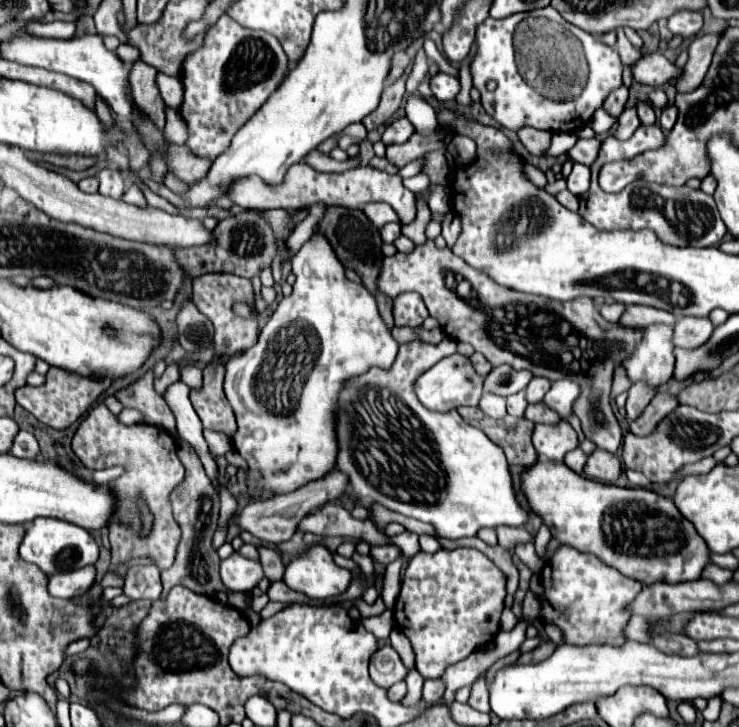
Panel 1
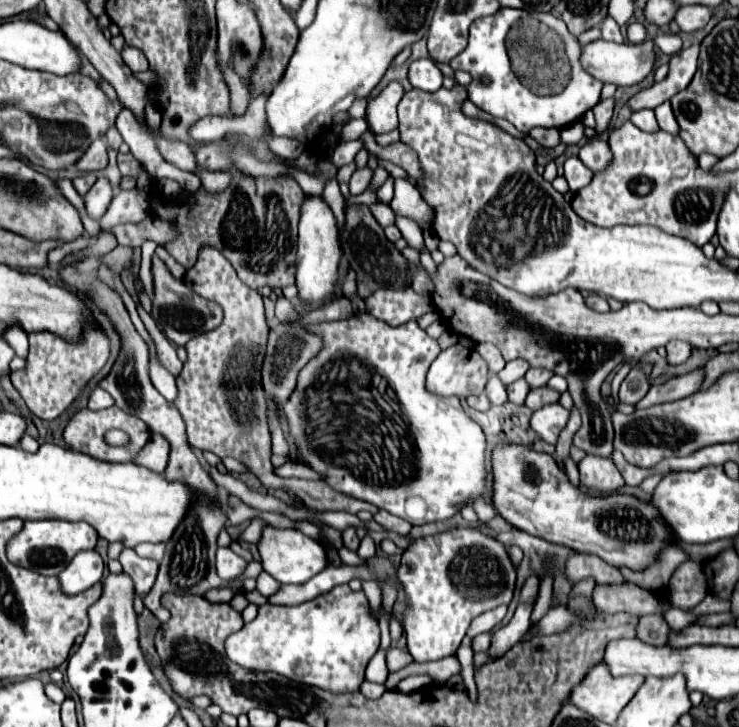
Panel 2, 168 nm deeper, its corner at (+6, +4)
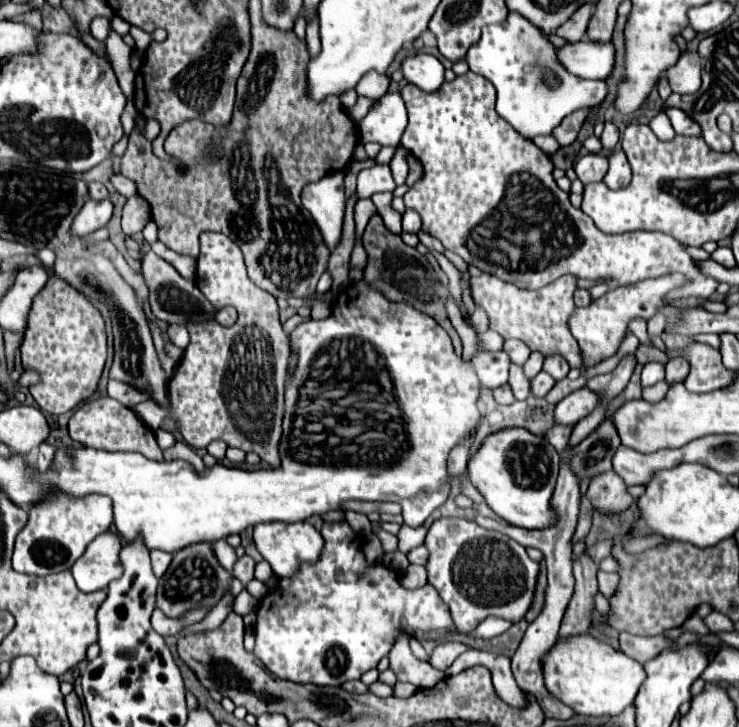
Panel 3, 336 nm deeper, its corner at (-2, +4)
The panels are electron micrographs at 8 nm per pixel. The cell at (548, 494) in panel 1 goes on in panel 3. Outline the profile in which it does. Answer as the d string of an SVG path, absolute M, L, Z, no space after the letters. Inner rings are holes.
M499 429L487 435L477 453L469 459L469 479L485 497L485 503L507 523L525 529L543 529L553 525L549 499L559 473L559 453L527 429Z

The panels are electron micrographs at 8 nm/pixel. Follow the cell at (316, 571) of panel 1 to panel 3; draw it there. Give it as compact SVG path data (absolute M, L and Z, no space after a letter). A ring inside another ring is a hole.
M307 521L299 523L259 523L253 529L253 541L257 551L263 555L263 559L271 565L277 577L289 577L293 575L303 561L317 561L319 553L323 549L323 537L321 533Z

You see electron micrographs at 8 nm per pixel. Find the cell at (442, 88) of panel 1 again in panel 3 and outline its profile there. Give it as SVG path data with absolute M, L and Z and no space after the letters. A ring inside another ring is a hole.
M417 53L413 57L407 57L401 63L401 73L409 83L413 83L419 89L429 91L429 93L439 89L441 83L445 81L443 79L445 69L443 69L441 61L427 53Z

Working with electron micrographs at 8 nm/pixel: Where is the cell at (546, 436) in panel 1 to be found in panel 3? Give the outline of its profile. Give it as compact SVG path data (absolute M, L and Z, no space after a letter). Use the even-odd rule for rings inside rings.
M581 387L557 403L555 423L575 425L579 419L587 417L595 409L595 405L599 405L599 401L599 393L593 393L589 387Z

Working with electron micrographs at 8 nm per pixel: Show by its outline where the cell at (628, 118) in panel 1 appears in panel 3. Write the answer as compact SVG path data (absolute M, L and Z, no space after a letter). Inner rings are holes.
M695 51L683 53L679 63L667 71L671 89L679 95L695 93L701 87L701 63Z

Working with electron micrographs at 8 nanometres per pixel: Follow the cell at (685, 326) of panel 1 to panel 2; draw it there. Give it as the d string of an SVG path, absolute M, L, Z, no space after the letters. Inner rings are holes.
M669 341L669 345L667 345L667 361L673 363L673 365L679 365L679 363L689 359L691 351L693 351L693 347L689 343L685 343L685 341Z

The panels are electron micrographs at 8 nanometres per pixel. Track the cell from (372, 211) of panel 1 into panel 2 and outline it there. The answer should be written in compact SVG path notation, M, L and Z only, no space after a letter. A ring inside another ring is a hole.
M389 177L389 179L383 183L383 187L377 191L377 199L379 199L379 203L383 203L383 205L389 205L389 203L391 203L391 199L393 199L393 177Z

